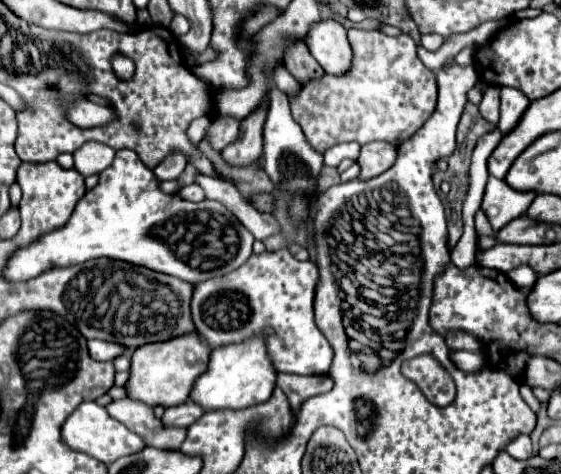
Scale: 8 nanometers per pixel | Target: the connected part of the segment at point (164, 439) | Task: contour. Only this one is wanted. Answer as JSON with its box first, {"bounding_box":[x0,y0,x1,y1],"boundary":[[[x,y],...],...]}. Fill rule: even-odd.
{"bounding_box":[107,400,185,450],"boundary":[[[113,400],[107,406],[107,412],[119,420],[121,424],[125,424],[127,428],[133,432],[137,432],[147,446],[155,446],[155,448],[163,448],[163,450],[179,450],[179,446],[185,440],[185,428],[173,428],[173,426],[165,426],[163,420],[155,418],[153,408],[147,406],[145,402],[139,400]]]}

